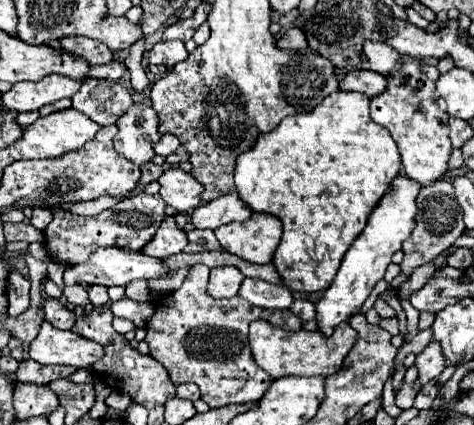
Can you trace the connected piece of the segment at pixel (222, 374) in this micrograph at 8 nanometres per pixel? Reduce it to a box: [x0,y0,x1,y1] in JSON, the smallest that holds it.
[145,264,303,408]

